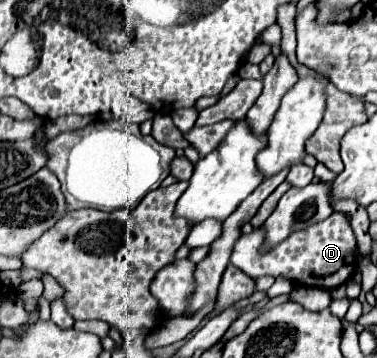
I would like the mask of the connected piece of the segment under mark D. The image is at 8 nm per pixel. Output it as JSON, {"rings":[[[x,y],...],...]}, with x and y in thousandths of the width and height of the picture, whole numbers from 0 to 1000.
{"rings":[[[883,592],[867,615],[772,654],[761,670],[745,676],[745,687],[729,687],[698,715],[687,709],[692,682],[698,682],[692,642],[671,642],[666,654],[639,659],[618,693],[613,737],[639,749],[666,777],[687,777],[703,765],[719,765],[729,777],[761,771],[788,799],[846,799],[867,810],[920,788],[947,749],[947,721],[942,721],[947,670],[936,659],[920,603],[905,592]]]}

